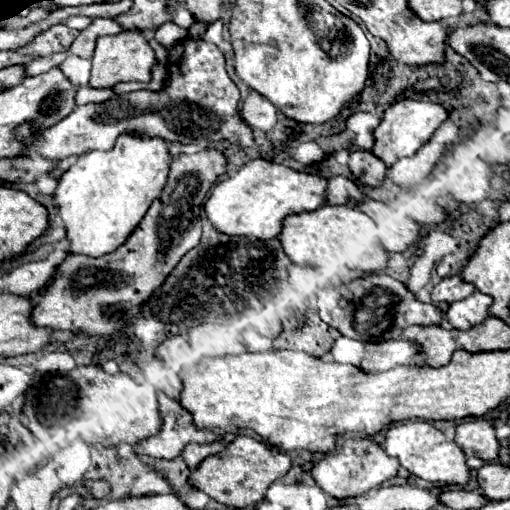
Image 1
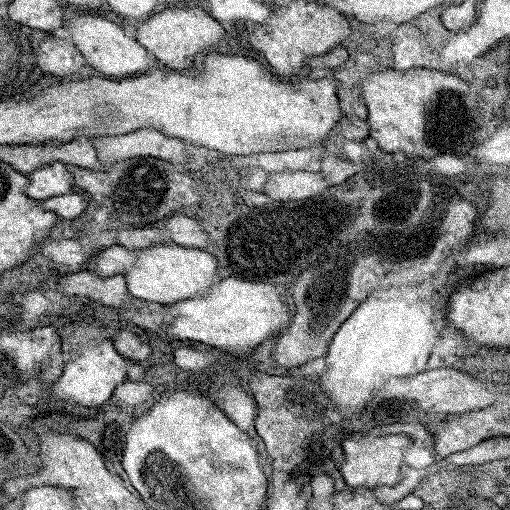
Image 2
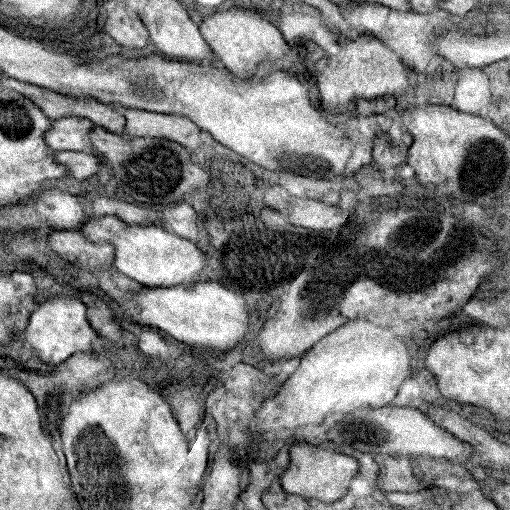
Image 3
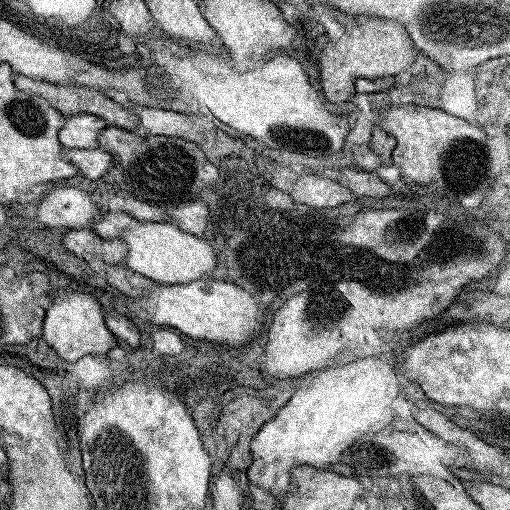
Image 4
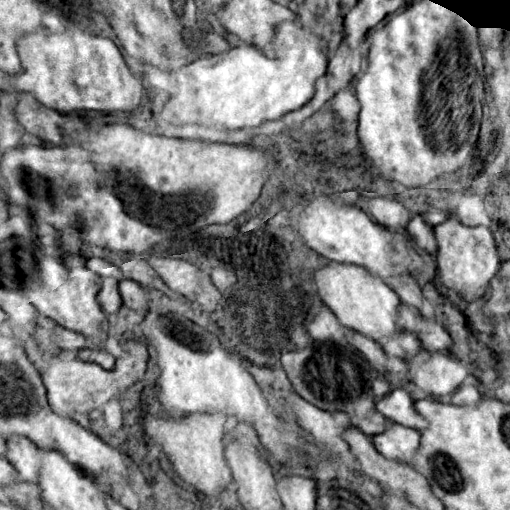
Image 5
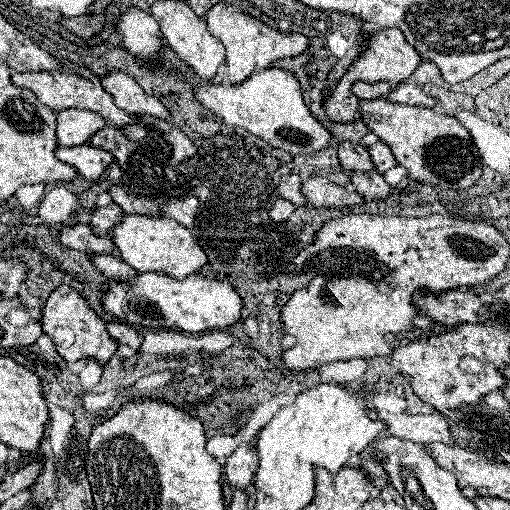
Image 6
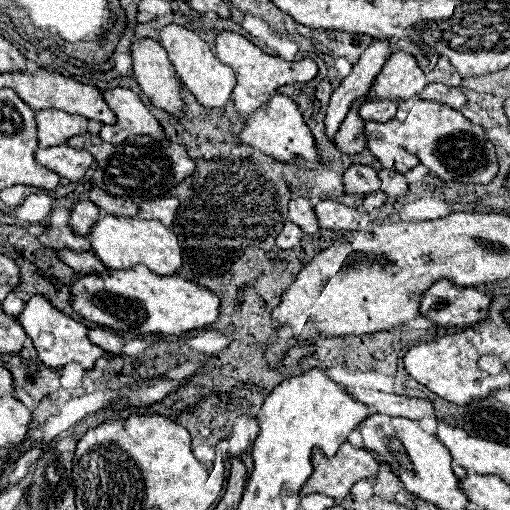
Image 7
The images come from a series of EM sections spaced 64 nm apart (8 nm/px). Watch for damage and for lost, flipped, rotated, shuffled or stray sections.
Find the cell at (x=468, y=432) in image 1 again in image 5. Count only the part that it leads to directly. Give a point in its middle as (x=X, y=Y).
(x=296, y=493)

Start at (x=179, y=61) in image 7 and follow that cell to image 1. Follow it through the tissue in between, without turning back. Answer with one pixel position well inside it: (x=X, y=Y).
(x=425, y=451)

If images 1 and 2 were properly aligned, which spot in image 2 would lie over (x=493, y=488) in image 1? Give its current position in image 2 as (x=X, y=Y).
(x=39, y=4)

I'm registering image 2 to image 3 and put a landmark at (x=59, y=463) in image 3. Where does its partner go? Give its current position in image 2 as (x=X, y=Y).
(x=134, y=498)

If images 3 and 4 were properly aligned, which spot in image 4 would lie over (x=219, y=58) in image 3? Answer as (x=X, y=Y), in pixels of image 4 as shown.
(x=219, y=35)

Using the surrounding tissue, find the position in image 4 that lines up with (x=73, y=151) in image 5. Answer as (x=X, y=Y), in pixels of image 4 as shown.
(x=442, y=289)

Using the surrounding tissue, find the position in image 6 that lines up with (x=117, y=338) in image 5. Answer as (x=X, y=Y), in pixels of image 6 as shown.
(x=358, y=113)

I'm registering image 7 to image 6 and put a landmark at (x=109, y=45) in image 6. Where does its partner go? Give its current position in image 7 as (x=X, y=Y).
(x=114, y=66)

